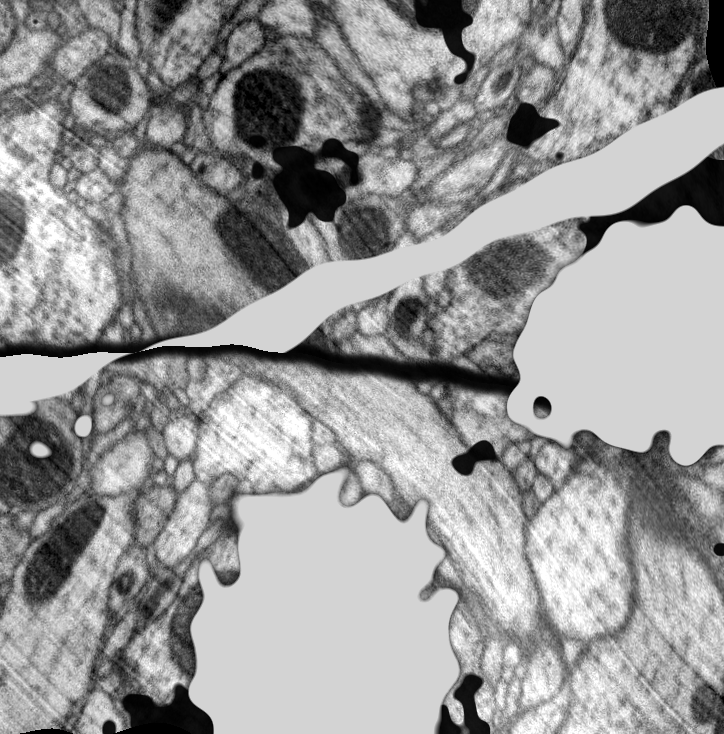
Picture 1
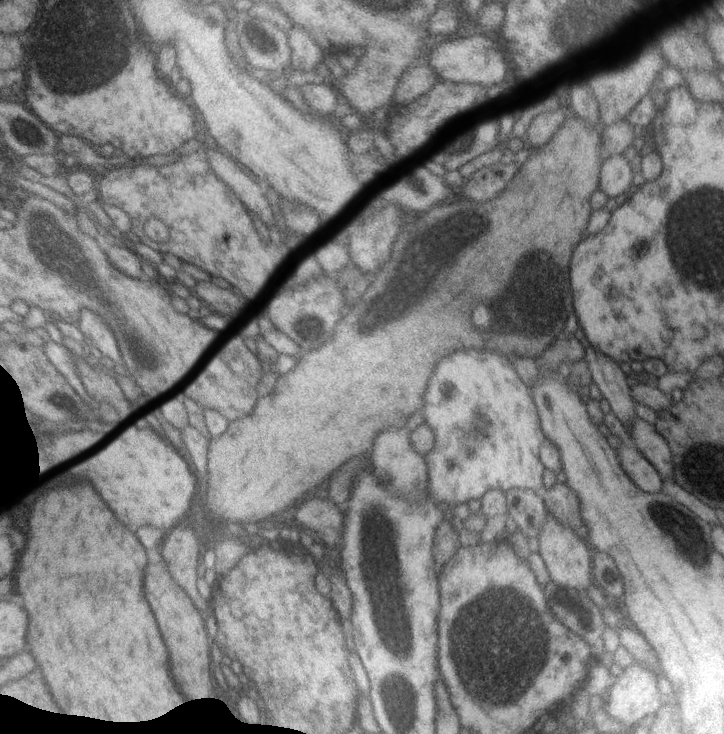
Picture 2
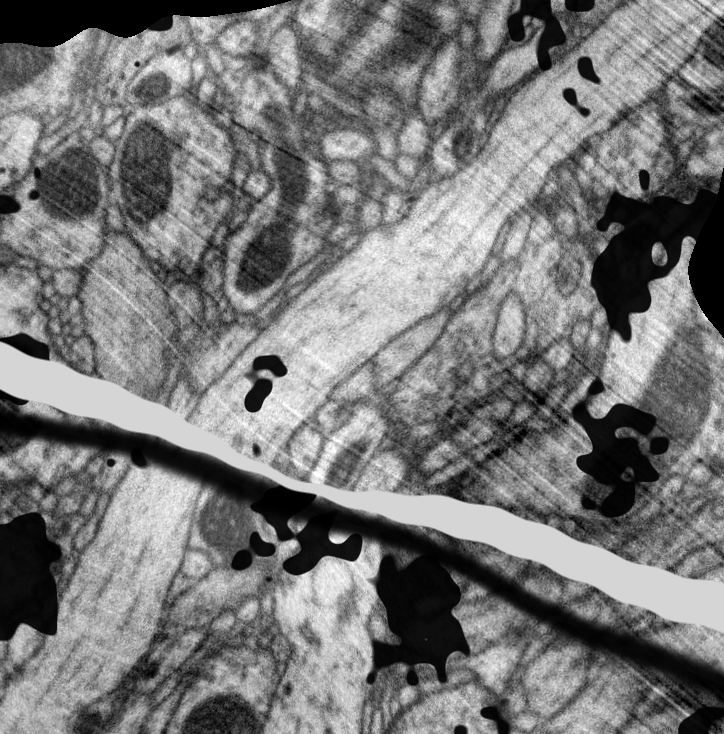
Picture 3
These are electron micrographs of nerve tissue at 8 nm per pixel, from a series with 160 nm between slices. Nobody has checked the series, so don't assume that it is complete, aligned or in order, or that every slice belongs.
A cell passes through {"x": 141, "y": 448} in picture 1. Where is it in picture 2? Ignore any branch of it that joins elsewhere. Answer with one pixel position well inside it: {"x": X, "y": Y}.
{"x": 640, "y": 471}

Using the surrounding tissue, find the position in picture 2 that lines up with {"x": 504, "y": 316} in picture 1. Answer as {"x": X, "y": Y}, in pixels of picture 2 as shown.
{"x": 217, "y": 257}

